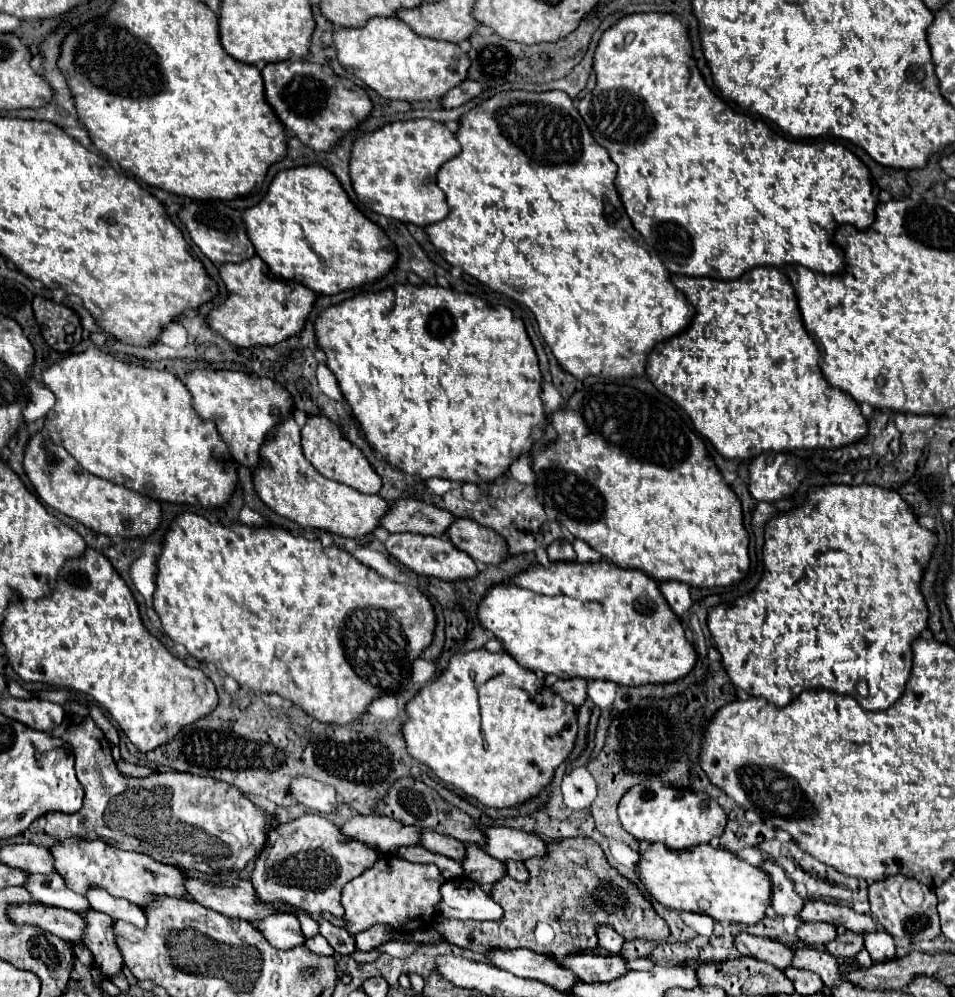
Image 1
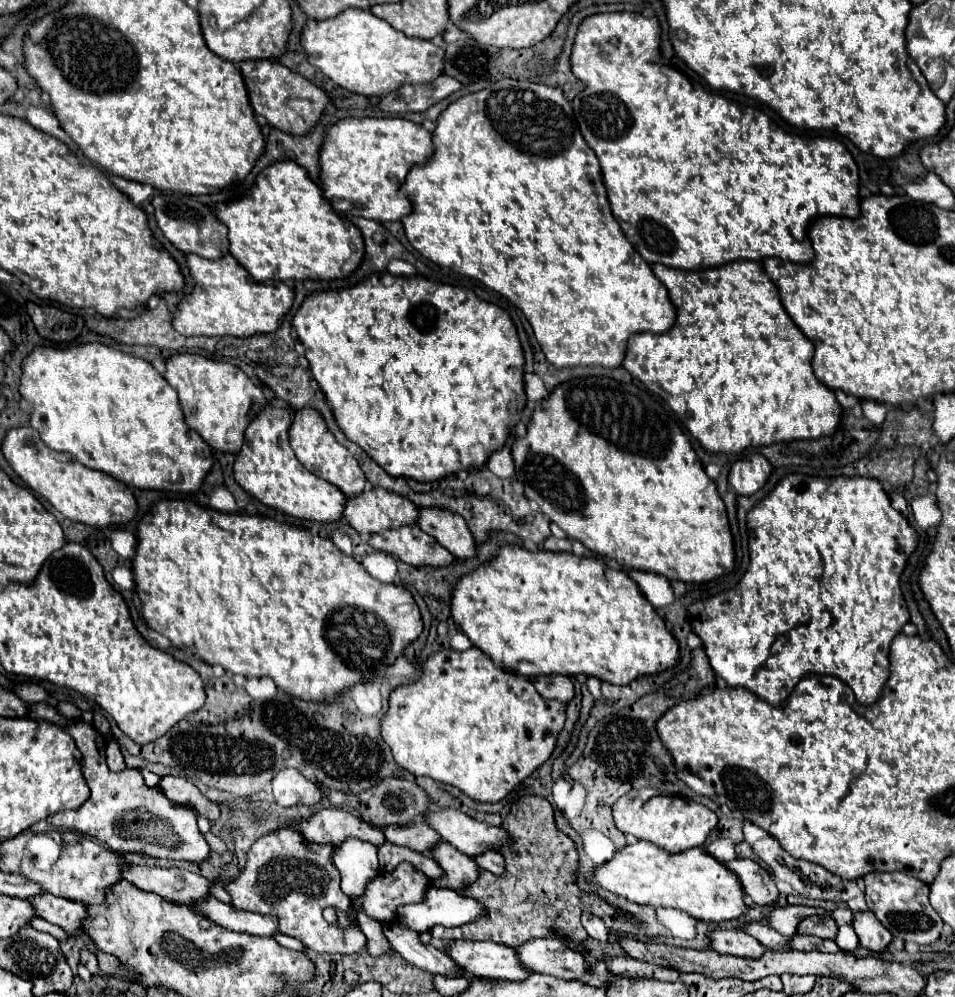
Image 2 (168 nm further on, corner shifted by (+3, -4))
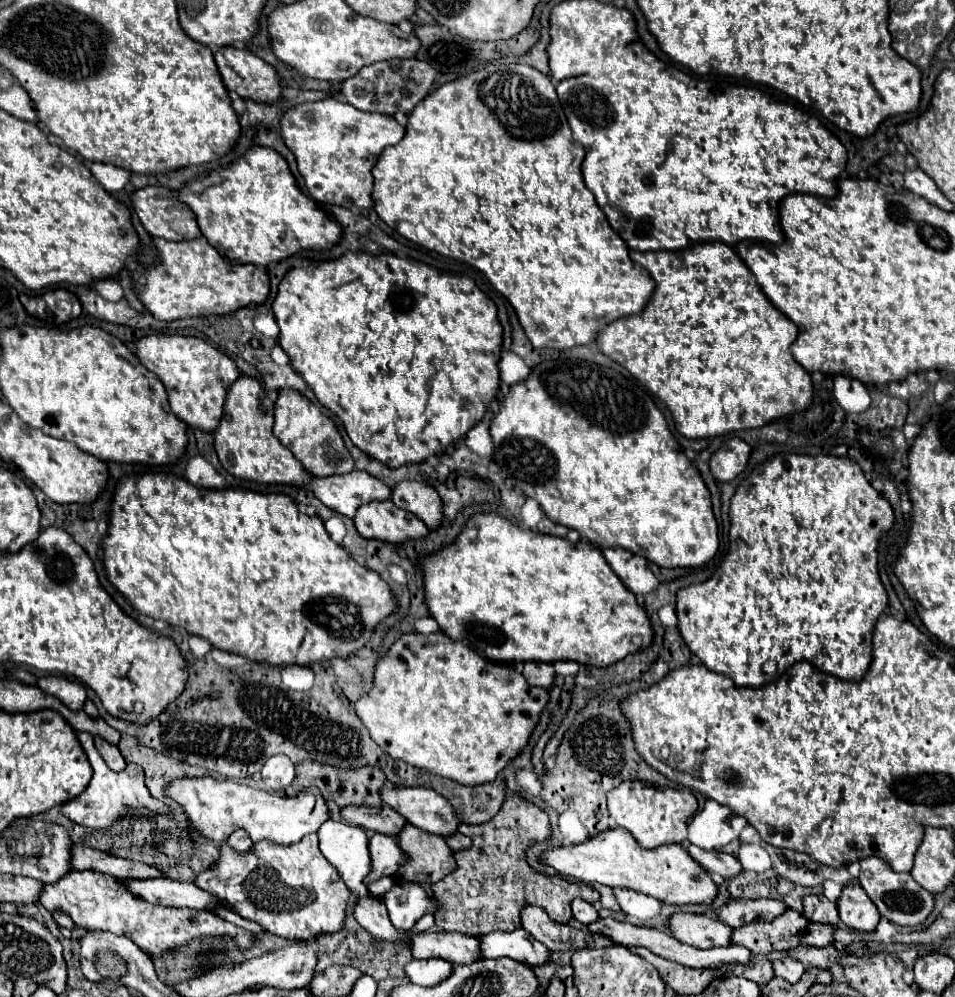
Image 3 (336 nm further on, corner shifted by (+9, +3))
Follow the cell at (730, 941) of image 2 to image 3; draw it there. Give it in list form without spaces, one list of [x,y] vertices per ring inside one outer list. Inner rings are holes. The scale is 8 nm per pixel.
[[[675,913],[669,921],[673,935],[697,949],[711,949],[711,947],[729,947],[733,945],[733,929],[721,921],[709,919],[707,915],[693,915],[693,913]]]

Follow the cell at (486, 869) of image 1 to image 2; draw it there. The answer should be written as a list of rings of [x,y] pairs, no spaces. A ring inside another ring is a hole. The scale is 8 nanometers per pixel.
[[[441,840],[439,844],[433,846],[431,856],[435,858],[435,862],[445,872],[445,876],[441,876],[441,880],[431,882],[433,886],[461,892],[463,888],[467,888],[467,884],[477,880],[479,866],[473,862],[473,858],[469,858],[469,856],[457,852],[455,848],[451,848],[451,844]]]

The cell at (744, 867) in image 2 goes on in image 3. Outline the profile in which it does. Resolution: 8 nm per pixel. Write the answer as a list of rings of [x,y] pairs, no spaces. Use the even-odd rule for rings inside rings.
[[[689,845],[687,851],[689,851],[691,857],[695,857],[695,861],[699,861],[699,865],[703,865],[707,871],[719,873],[719,875],[725,877],[725,879],[733,879],[733,877],[737,877],[737,875],[743,871],[741,863],[739,863],[733,855],[727,855],[727,853],[721,853],[721,851],[709,853],[709,851],[703,851],[703,849],[695,849],[695,845]]]

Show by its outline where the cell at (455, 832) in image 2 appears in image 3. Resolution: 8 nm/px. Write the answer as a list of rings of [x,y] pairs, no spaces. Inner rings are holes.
[[[385,785],[381,789],[381,797],[385,805],[399,811],[411,825],[427,833],[451,837],[461,825],[461,819],[457,817],[451,803],[433,789]]]

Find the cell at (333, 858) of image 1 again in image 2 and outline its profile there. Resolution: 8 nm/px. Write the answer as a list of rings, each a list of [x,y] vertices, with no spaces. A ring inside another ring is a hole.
[[[277,828],[275,832],[261,836],[249,848],[245,868],[225,890],[235,908],[277,916],[279,932],[297,938],[313,952],[355,954],[365,946],[365,934],[359,926],[353,922],[347,928],[337,928],[325,922],[321,914],[327,906],[335,906],[345,914],[351,914],[353,910],[351,898],[339,888],[341,876],[331,862],[331,852],[331,846],[311,844],[289,828]]]

